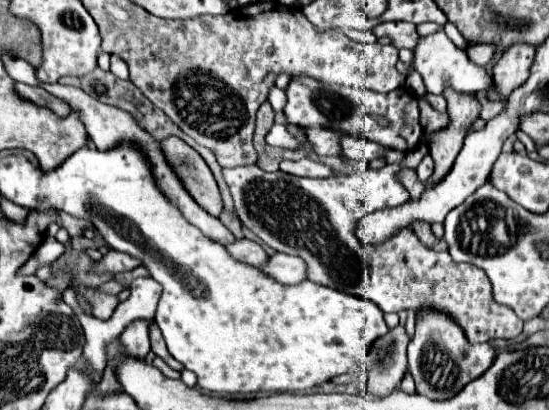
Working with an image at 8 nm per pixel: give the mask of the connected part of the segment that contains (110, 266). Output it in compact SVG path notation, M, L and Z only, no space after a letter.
M109 251L101 261L97 261L95 271L99 271L99 273L103 273L103 271L121 273L121 271L131 271L139 265L141 265L141 261L137 261L137 257L129 257L129 255L119 253L119 251Z

